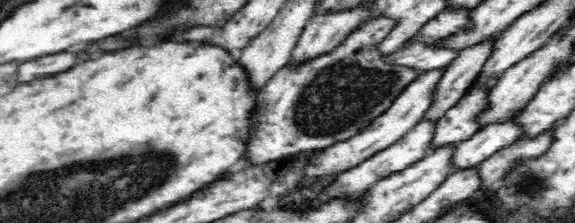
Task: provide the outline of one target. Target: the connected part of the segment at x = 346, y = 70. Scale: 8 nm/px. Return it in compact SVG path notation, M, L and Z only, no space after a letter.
M372 18L368 19L365 23L362 23L360 27L356 29L356 32L353 32L346 38L344 42L334 52L330 54L324 54L320 58L304 66L284 66L282 69L278 70L274 74L273 78L270 78L270 81L264 88L260 89L260 92L256 94L256 104L252 108L252 116L250 116L250 122L252 122L252 130L248 132L248 140L244 144L244 154L241 154L251 166L263 165L266 162L270 162L274 159L287 158L292 155L298 154L298 152L309 151L314 147L326 147L334 142L342 142L342 140L348 140L350 136L354 136L354 133L357 133L359 130L362 130L364 126L370 124L370 120L374 120L376 115L382 114L384 110L388 110L388 107L391 105L391 102L395 99L395 96L410 82L416 80L417 76L420 75L420 72L416 72L413 68L404 68L398 64L386 64L382 62L379 58L382 56L377 50L377 42L385 37L393 27L393 20L389 18Z

